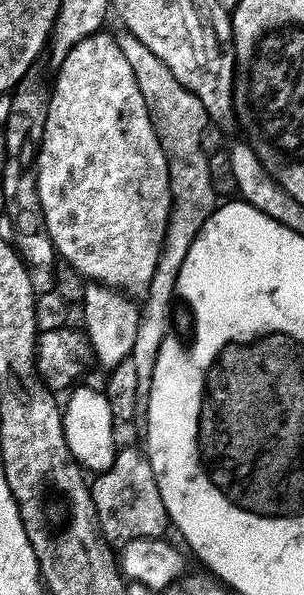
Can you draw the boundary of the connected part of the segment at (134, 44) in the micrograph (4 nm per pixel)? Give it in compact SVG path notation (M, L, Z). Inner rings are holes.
M124 29L118 31L119 33L116 32L115 35L117 44L119 49L123 49L123 57L127 57L127 62L131 64L131 73L135 73L135 81L139 81L139 93L143 93L143 101L147 101L147 113L151 117L153 128L163 145L163 153L167 157L169 184L173 198L159 265L155 265L155 273L149 282L149 290L143 296L145 304L142 302L139 307L141 320L139 321L139 329L135 333L135 345L131 356L135 365L135 374L139 376L138 396L145 397L148 396L149 382L155 373L155 361L159 357L159 345L163 345L166 335L170 334L171 331L169 314L173 311L173 299L175 303L177 278L179 277L179 269L183 269L183 257L187 257L187 249L191 249L191 241L195 241L195 237L199 237L199 229L203 229L203 225L213 216L219 198L212 191L211 173L208 171L209 155L207 150L205 151L204 145L201 144L205 139L207 116L199 97L195 97L195 93L188 91L173 76L171 69L167 69L167 65L163 65L163 61L159 61L159 57L155 57L155 53L151 53L151 49L147 49L147 45L143 45L143 41L139 41L139 37L135 37Z

